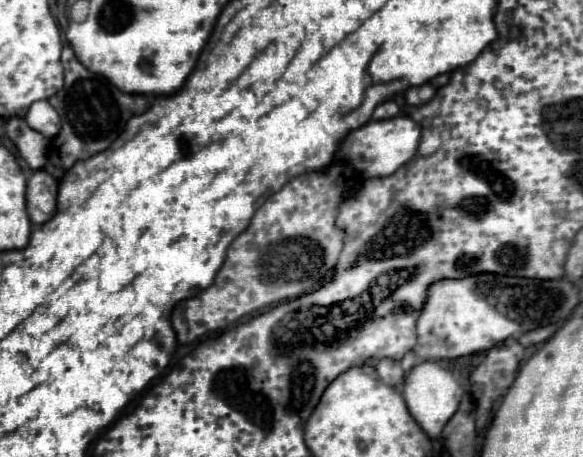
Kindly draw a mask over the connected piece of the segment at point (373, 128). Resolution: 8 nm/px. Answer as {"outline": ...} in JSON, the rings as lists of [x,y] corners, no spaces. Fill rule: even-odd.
{"outline":[[[393,117],[385,121],[369,121],[365,127],[355,129],[341,143],[335,159],[343,159],[351,163],[351,167],[359,169],[365,177],[387,177],[393,175],[401,165],[415,157],[419,147],[421,127],[411,117]]]}

